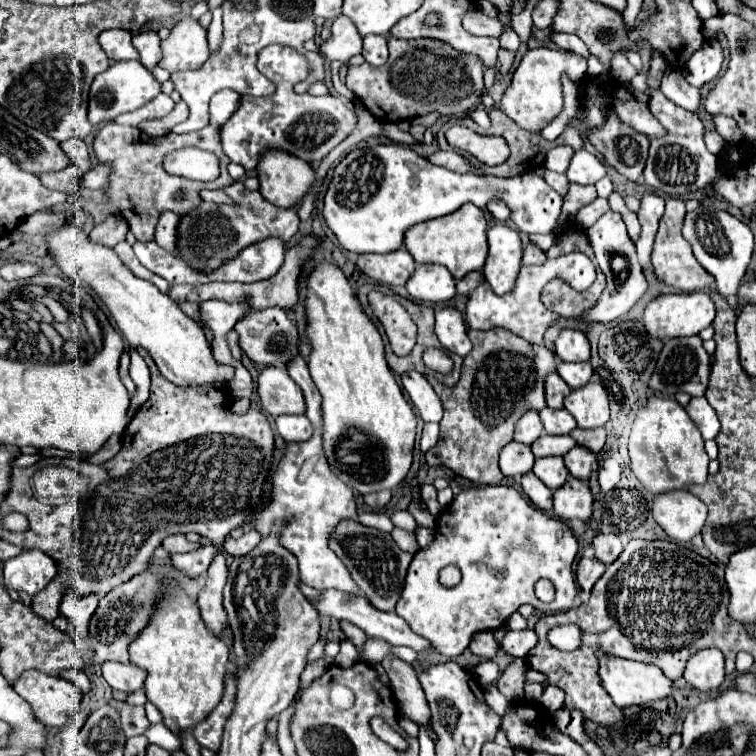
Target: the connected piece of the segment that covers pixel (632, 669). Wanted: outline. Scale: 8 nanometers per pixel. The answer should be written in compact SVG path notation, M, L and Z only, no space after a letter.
M595 652L597 660L599 660L599 680L601 686L607 690L607 694L611 696L613 704L619 708L627 708L633 704L645 704L645 702L653 702L659 698L665 698L671 694L671 680L661 672L661 668L653 666L653 664L645 664L645 662L635 662L635 660L627 660L627 658L617 658L611 656L607 652Z

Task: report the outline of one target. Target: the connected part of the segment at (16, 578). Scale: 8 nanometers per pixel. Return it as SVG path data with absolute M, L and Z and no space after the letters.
M23 550L3 564L3 584L17 592L37 594L57 576L57 564L39 550Z

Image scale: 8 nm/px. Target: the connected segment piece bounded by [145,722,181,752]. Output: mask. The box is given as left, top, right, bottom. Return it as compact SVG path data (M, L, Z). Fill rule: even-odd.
M161 722L159 724L151 724L151 728L147 728L145 736L147 736L149 742L153 742L153 744L169 750L169 752L175 752L175 750L181 748L181 740Z

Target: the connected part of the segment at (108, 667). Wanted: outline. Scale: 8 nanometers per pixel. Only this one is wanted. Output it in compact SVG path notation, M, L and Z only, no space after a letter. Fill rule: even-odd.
M105 662L103 664L103 678L113 690L119 692L135 692L143 688L147 672L135 664L119 664L119 662Z

